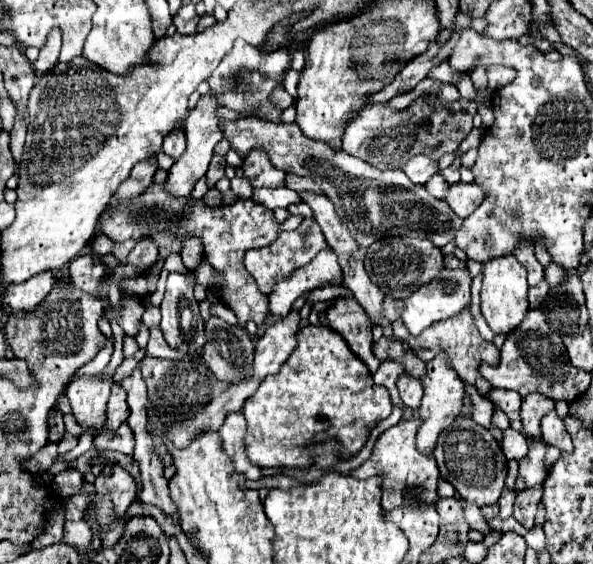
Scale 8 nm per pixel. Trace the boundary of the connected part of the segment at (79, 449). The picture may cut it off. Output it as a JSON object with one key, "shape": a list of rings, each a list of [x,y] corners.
{"shape":[[[94,431],[84,432],[79,437],[79,444],[71,450],[71,452],[66,453],[63,456],[59,456],[57,461],[72,462],[84,454],[86,451],[93,447]]]}

